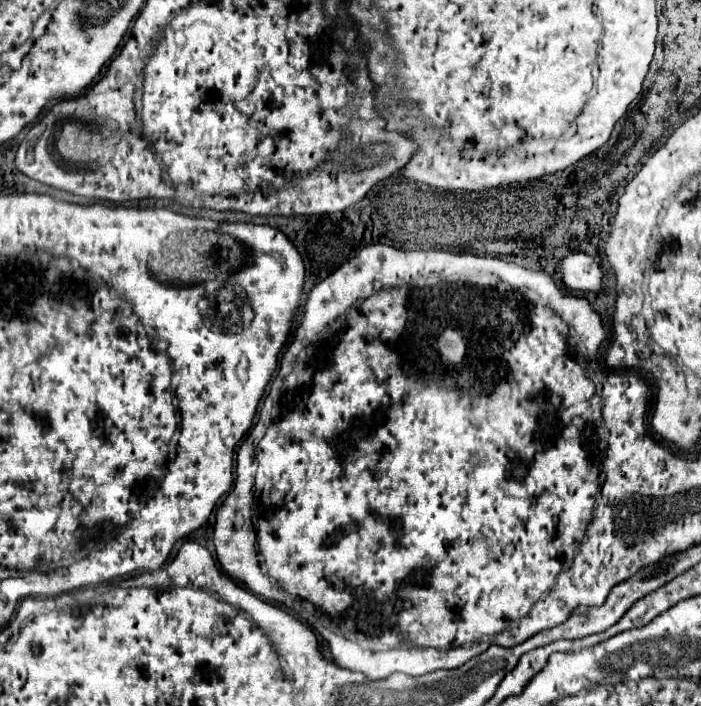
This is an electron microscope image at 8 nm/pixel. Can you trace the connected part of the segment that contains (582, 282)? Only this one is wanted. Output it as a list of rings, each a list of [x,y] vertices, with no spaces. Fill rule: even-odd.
[[[572,253],[562,257],[556,265],[560,281],[568,289],[578,291],[600,291],[602,289],[602,269],[586,253]]]

